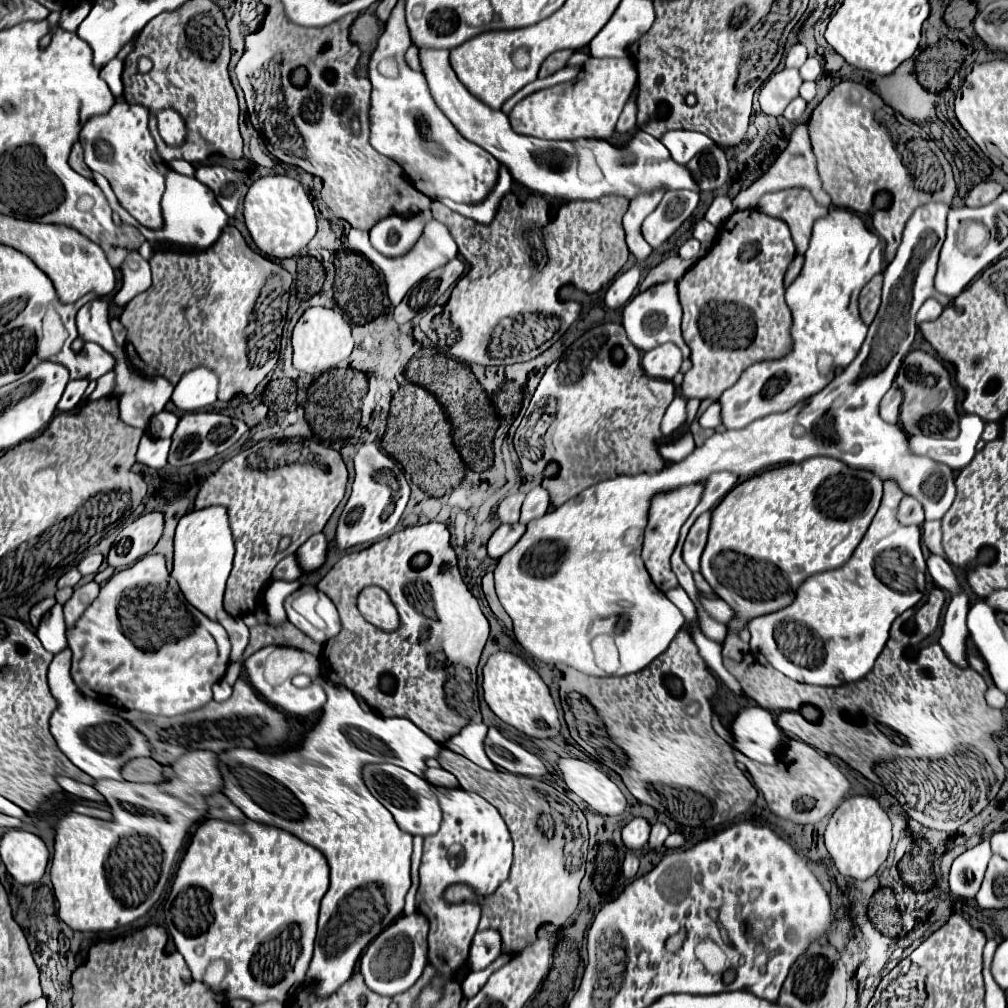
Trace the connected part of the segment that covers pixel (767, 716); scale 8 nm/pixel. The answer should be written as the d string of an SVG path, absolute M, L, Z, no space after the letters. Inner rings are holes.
M758 705L741 708L739 714L735 716L733 724L731 724L731 734L735 738L733 748L737 748L741 754L745 754L747 758L761 762L761 764L775 764L777 748L779 748L779 742L781 742L781 730L775 724L775 718L769 710L765 710Z

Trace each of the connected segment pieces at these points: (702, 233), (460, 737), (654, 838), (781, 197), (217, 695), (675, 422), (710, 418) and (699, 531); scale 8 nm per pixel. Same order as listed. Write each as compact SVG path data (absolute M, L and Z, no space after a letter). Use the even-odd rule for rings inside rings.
M705 218L699 220L695 226L693 226L693 236L699 240L699 242L711 242L715 240L715 234L717 234L717 228L713 224L709 224Z
M467 724L467 728L463 728L459 734L449 738L447 748L451 752L465 756L467 760L475 762L477 766L481 766L485 770L495 770L495 764L487 758L485 750L483 750L485 736L487 736L485 724Z
M653 824L651 826L651 836L649 836L649 846L651 848L657 848L657 846L663 846L663 842L665 842L665 838L669 836L669 830L667 830L667 826L665 824Z
M787 188L763 196L759 200L759 212L781 218L789 224L797 254L805 254L811 238L813 222L827 214L827 208L817 204L807 188Z
M217 682L212 688L213 699L217 702L227 700L232 694L232 686L227 682Z
M676 396L667 408L661 422L661 431L671 436L687 420L687 401L683 396Z
M713 402L698 419L701 427L707 429L715 429L721 424L721 404L719 402Z
M711 512L701 514L687 534L687 540L683 546L683 560L691 572L699 570L699 558L703 554L703 548L707 542L707 532L709 532L709 520L711 520Z

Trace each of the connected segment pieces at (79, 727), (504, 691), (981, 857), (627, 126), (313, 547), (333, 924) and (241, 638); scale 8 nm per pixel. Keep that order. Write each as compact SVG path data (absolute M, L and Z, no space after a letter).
M63 650L55 654L49 666L49 688L53 698L57 700L57 708L51 716L51 734L63 754L85 774L95 780L101 778L121 778L121 768L139 756L153 756L153 748L149 740L125 718L119 716L117 708L111 704L103 704L83 696L69 674L71 668L71 650Z
M495 652L483 666L483 698L497 718L531 738L553 738L559 734L559 718L549 688L539 674L511 652Z
M981 842L955 858L949 872L949 888L953 896L975 898L991 854L989 842Z
M629 100L629 102L625 104L625 110L623 110L623 114L621 114L615 130L617 130L619 134L633 132L633 130L635 130L635 122L637 122L637 104L635 104L635 100Z
M323 532L313 534L313 536L297 550L299 564L301 564L301 568L303 568L305 572L313 572L313 570L317 570L319 566L323 566L325 554L327 554L327 538L325 538Z
M321 678L322 686L327 695L327 702L323 706L321 718L317 724L305 734L301 748L289 752L261 752L249 748L233 748L223 752L223 760L251 760L251 768L259 770L279 784L283 784L291 794L303 804L305 816L291 822L269 822L269 826L283 828L303 842L311 844L313 848L321 850L331 868L331 886L321 900L321 914L319 914L319 932L315 940L315 954L311 966L307 970L307 980L317 984L317 996L329 996L339 988L353 972L359 954L365 946L379 936L401 912L405 904L405 894L411 886L409 868L411 868L411 834L403 832L391 812L383 808L369 792L361 780L361 768L365 762L397 762L401 768L407 768L413 774L423 776L425 760L437 758L441 744L431 740L425 732L421 732L415 724L405 718L383 718L375 712L363 712L357 698L345 686L329 682Z
M209 506L203 510L187 512L177 524L173 544L175 544L175 554L173 554L171 576L177 580L183 596L189 600L191 606L195 606L209 620L215 620L225 628L231 640L231 662L243 663L243 652L250 638L249 628L241 618L233 618L223 610L223 590L235 554L227 510L223 506Z

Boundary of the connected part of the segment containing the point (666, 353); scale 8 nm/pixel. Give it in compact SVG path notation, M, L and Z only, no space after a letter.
M661 344L645 354L645 372L651 378L671 380L683 362L683 354L675 344Z

